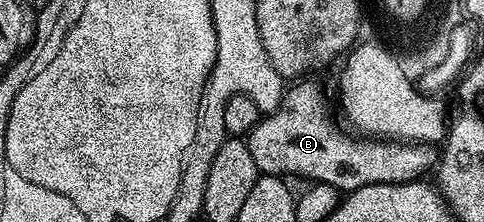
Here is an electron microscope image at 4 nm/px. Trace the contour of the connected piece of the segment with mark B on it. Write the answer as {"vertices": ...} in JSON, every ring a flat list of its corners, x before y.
{"vertices":[[299,80,292,83,285,91,283,100,277,111,266,115,264,118,258,119,256,125,249,130,245,136,245,141,248,144,248,151,251,152,251,158,255,161,255,166,258,173,275,175,277,177,290,176,293,174,295,176,301,176,307,178,309,182,314,183,325,183,329,187,333,187,338,192,346,194,351,191,357,191,359,188,370,187,371,184,389,184,389,183,407,183,418,181,429,168,430,170,436,165,438,161,439,154,432,145,428,143,404,143,402,141,392,141,392,140,376,140,373,138,362,138,359,136,353,136,351,138,347,133,339,130,333,123,331,123,331,106,329,100,324,92,324,90,317,84,309,82,313,80]]}

